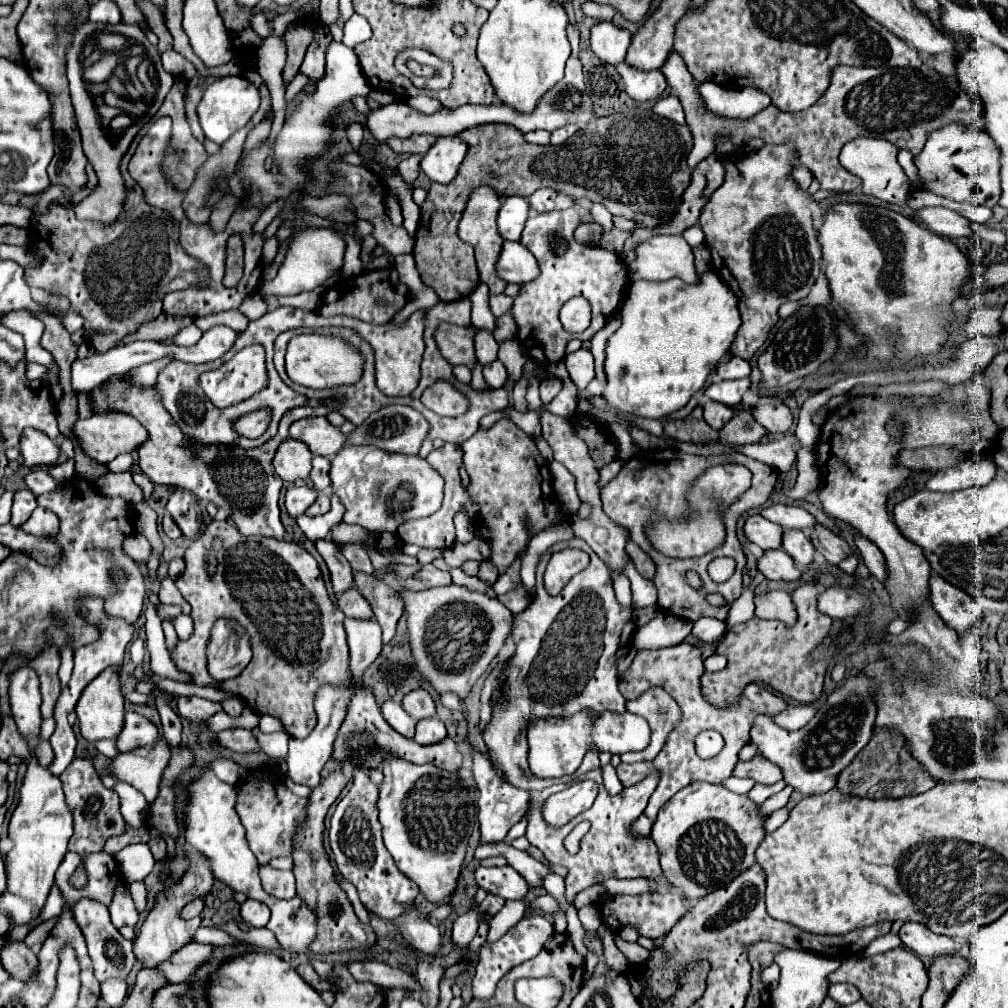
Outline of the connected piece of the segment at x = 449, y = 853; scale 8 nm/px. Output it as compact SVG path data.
M388 757L384 761L382 773L384 773L384 781L380 785L378 809L380 809L380 823L382 823L386 849L390 851L396 867L420 887L420 893L430 903L440 903L450 895L454 895L458 885L458 875L468 847L468 837L476 821L476 809L474 809L476 793L470 791L466 781L462 781L456 773L452 775L432 765L412 765L396 757Z

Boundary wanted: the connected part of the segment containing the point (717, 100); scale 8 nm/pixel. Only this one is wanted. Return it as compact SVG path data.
M698 83L700 97L708 111L724 117L724 119L748 119L758 111L770 105L768 95L754 87L744 89L726 89L718 83Z

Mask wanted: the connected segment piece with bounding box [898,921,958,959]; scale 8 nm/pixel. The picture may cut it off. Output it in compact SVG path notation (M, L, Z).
M906 921L900 929L900 939L904 947L914 951L918 957L938 957L938 955L950 955L958 953L958 945L944 935L932 933L926 925L916 921Z

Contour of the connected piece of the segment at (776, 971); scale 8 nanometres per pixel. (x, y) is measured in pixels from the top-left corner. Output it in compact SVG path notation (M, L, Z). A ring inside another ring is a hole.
M772 963L768 969L762 971L762 981L768 989L774 989L780 981L780 967L776 967L776 963Z

